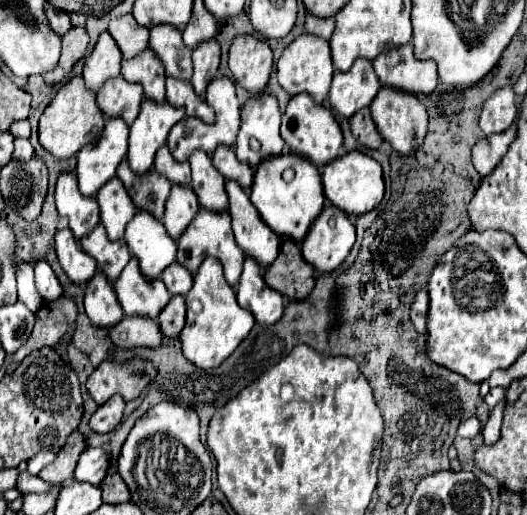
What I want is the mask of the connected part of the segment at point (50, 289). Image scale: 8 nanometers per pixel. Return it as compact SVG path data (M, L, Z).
M39 261L35 265L35 285L37 285L37 293L47 303L59 299L61 293L63 293L61 285L59 285L55 273L53 273L53 269L45 261Z

